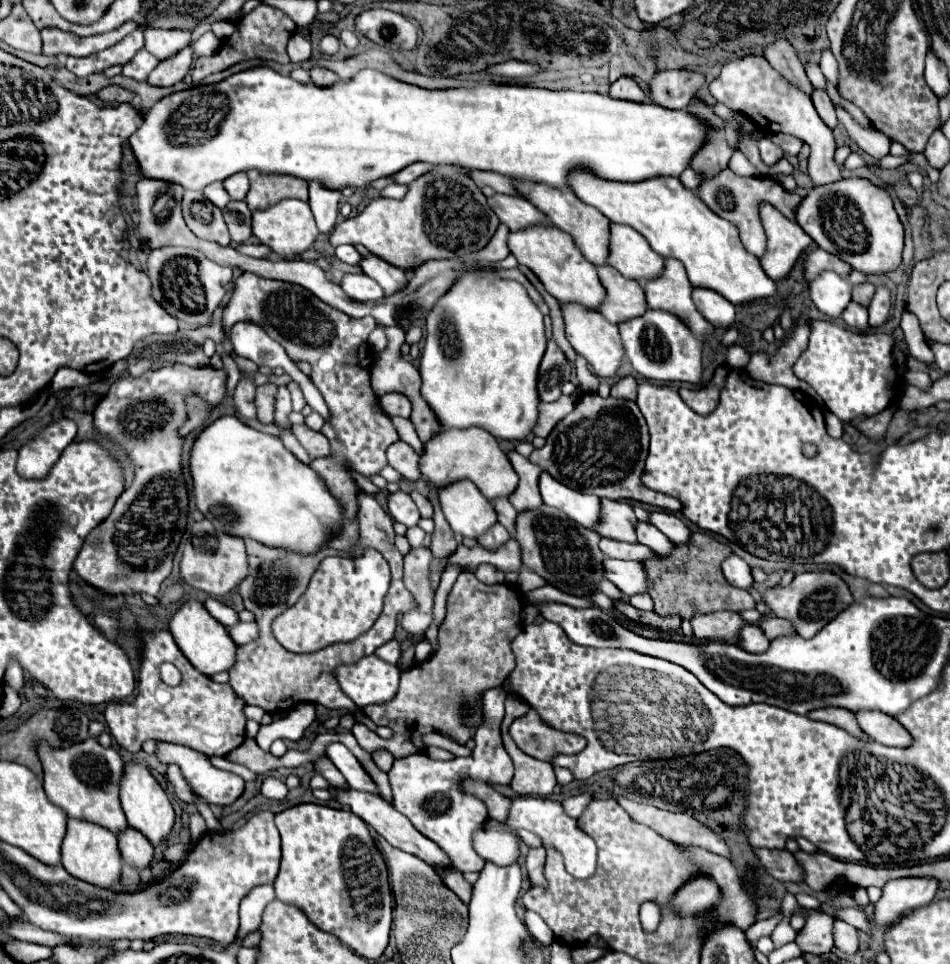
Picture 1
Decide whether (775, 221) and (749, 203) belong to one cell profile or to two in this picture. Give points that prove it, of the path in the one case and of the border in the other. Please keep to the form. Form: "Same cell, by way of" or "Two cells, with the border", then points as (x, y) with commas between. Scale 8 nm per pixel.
Two cells, with the border (760, 259), (766, 252), (766, 234), (760, 217), (760, 205), (762, 203), (769, 203), (779, 210), (783, 216), (786, 216), (789, 220), (796, 221)

